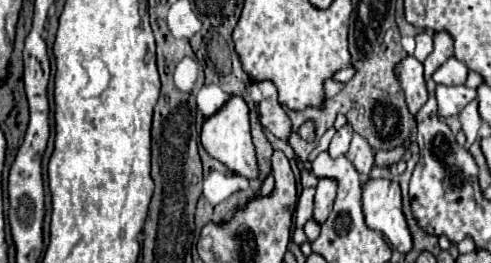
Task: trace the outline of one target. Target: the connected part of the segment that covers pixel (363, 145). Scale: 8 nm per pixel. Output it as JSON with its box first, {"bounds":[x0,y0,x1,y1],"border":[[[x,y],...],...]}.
{"bounds":[348,133,374,175],"border":[[[354,133],[352,143],[350,143],[348,157],[350,157],[350,161],[354,163],[354,167],[356,167],[356,171],[358,171],[360,175],[368,175],[368,173],[370,173],[370,169],[372,169],[372,165],[374,165],[374,153],[372,153],[368,141],[366,141],[362,135]]]}

